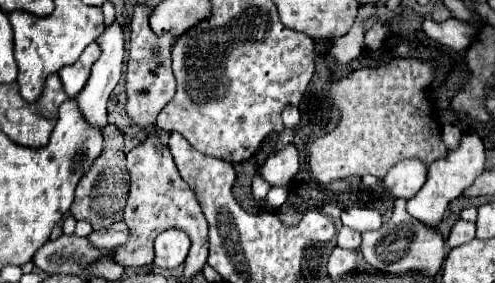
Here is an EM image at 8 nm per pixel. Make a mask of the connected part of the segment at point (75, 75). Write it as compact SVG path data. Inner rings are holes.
M93 42L93 44L89 44L89 46L83 50L83 54L79 56L79 60L77 60L75 64L65 66L65 68L59 72L59 78L61 78L61 82L63 82L63 88L65 88L65 92L67 92L71 98L75 98L77 92L81 92L81 88L83 88L83 84L87 82L87 76L89 76L89 72L91 72L91 66L93 66L93 62L99 58L99 54L101 54L101 50L99 50L97 42Z

